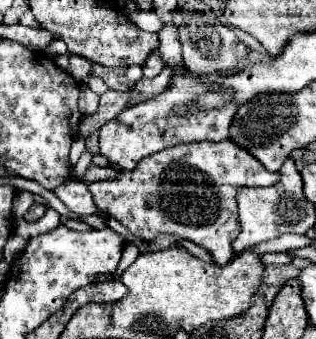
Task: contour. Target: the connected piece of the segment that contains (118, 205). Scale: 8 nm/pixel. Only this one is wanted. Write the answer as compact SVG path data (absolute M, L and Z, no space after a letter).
M190 142L166 148L158 154L142 158L136 170L120 172L118 178L92 182L88 184L94 202L100 210L108 212L116 220L120 220L132 234L150 242L158 234L174 234L186 238L198 246L202 246L218 266L226 266L232 260L232 240L238 236L238 202L236 190L242 186L250 188L266 188L274 186L280 180L278 172L268 172L248 150L234 146L234 142Z

